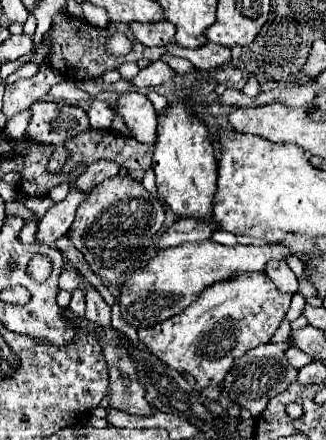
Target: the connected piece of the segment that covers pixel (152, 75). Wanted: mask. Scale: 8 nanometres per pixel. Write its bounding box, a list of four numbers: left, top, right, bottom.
[133,61,175,87]

